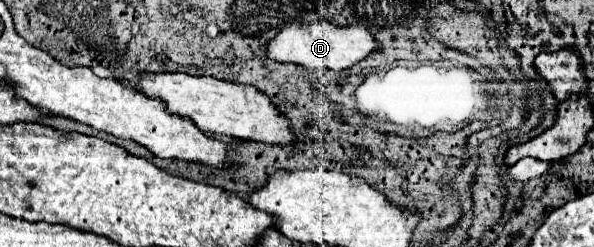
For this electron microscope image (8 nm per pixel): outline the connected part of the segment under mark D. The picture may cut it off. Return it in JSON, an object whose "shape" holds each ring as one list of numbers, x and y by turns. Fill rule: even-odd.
{"shape":[[314,21,310,25,300,25,300,29,282,29,274,39,270,39,266,57,276,63,294,63,306,71,330,69,344,71,354,63,366,59,380,49,374,35,362,25,336,25,330,21]]}

